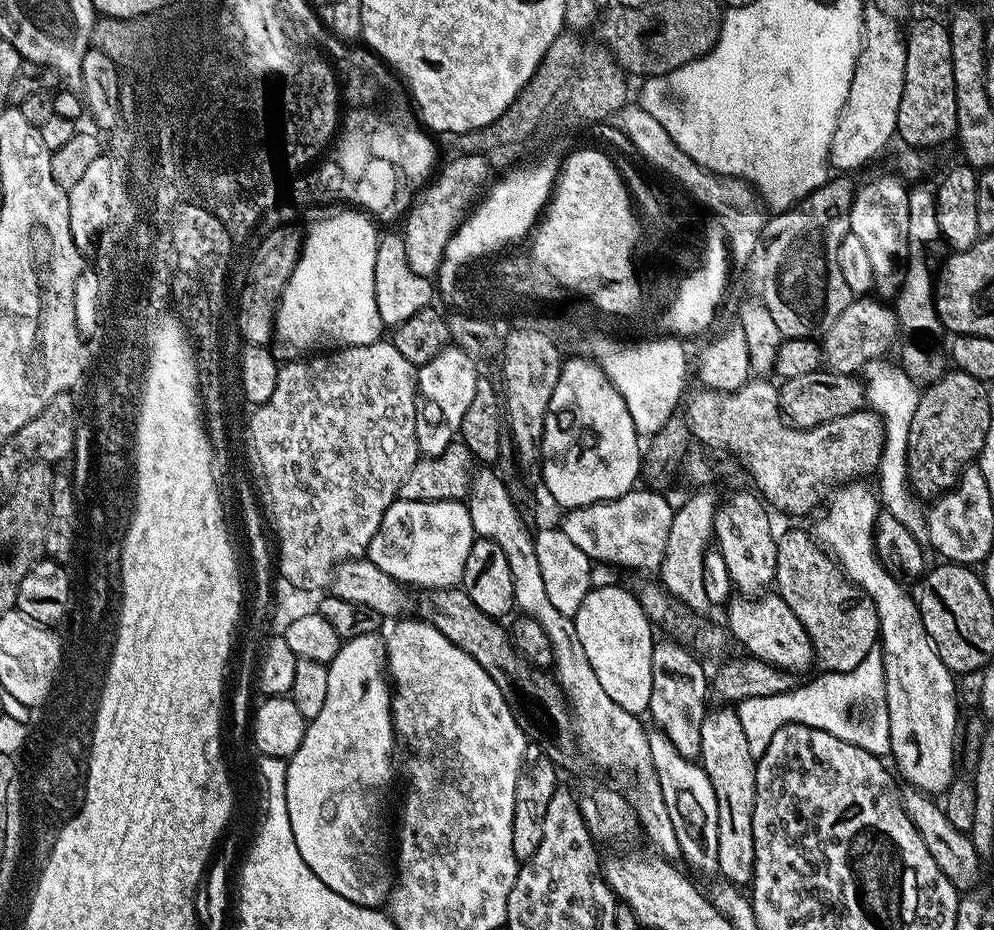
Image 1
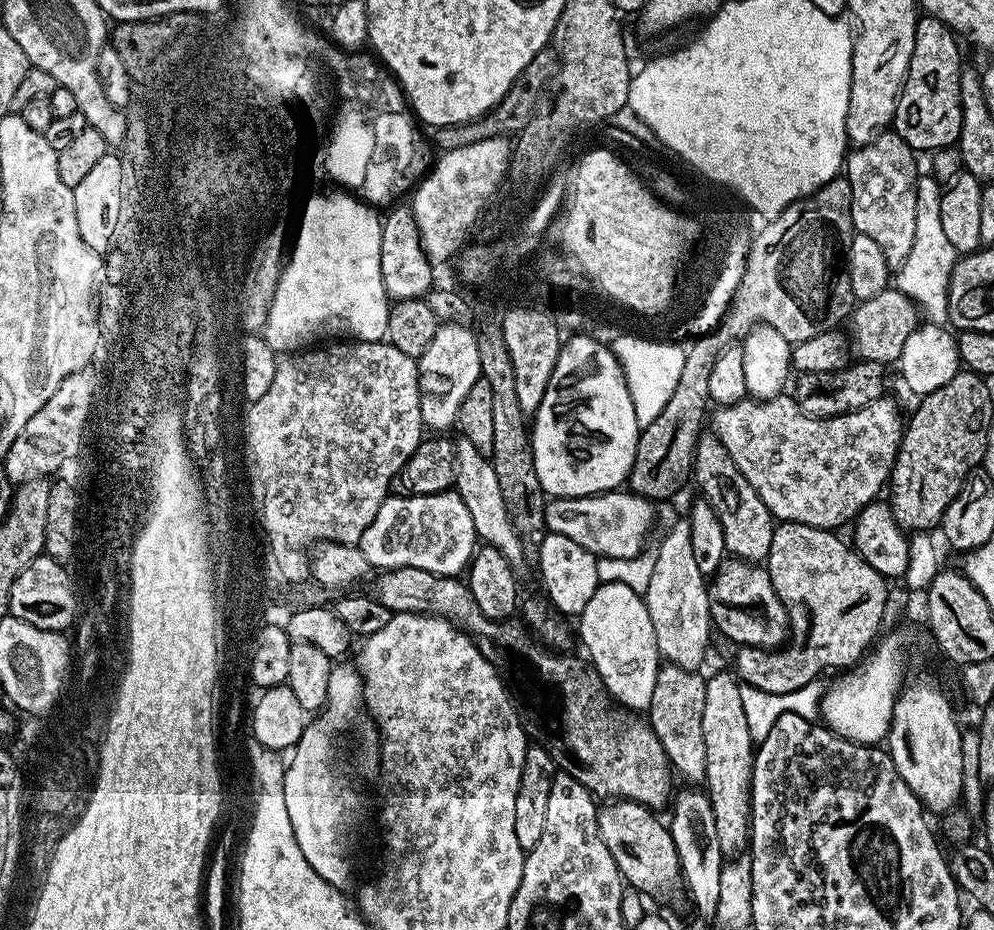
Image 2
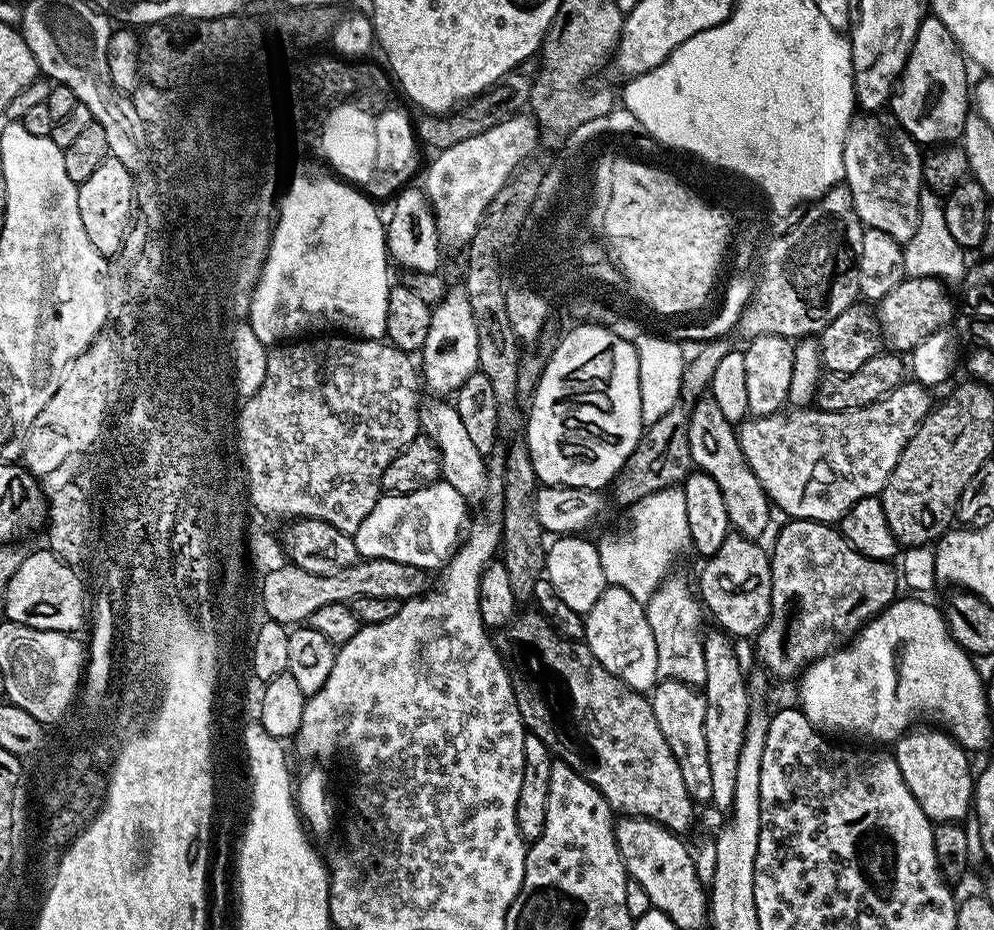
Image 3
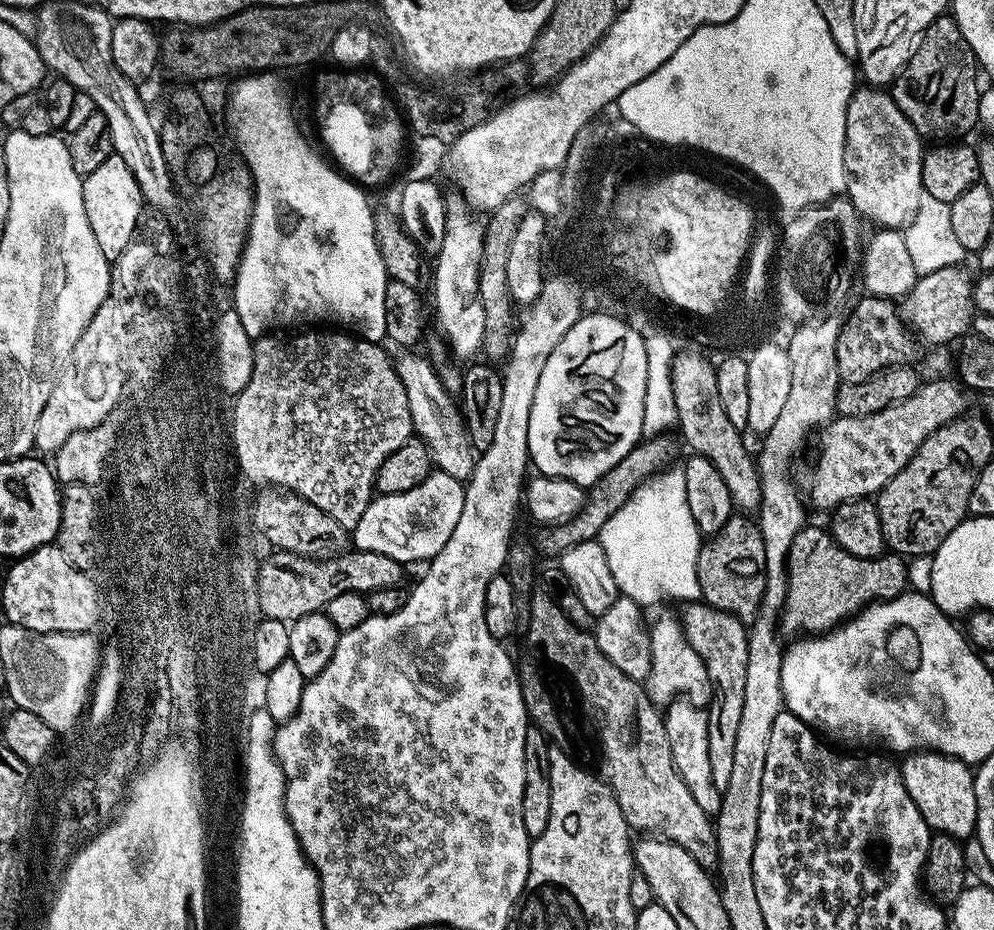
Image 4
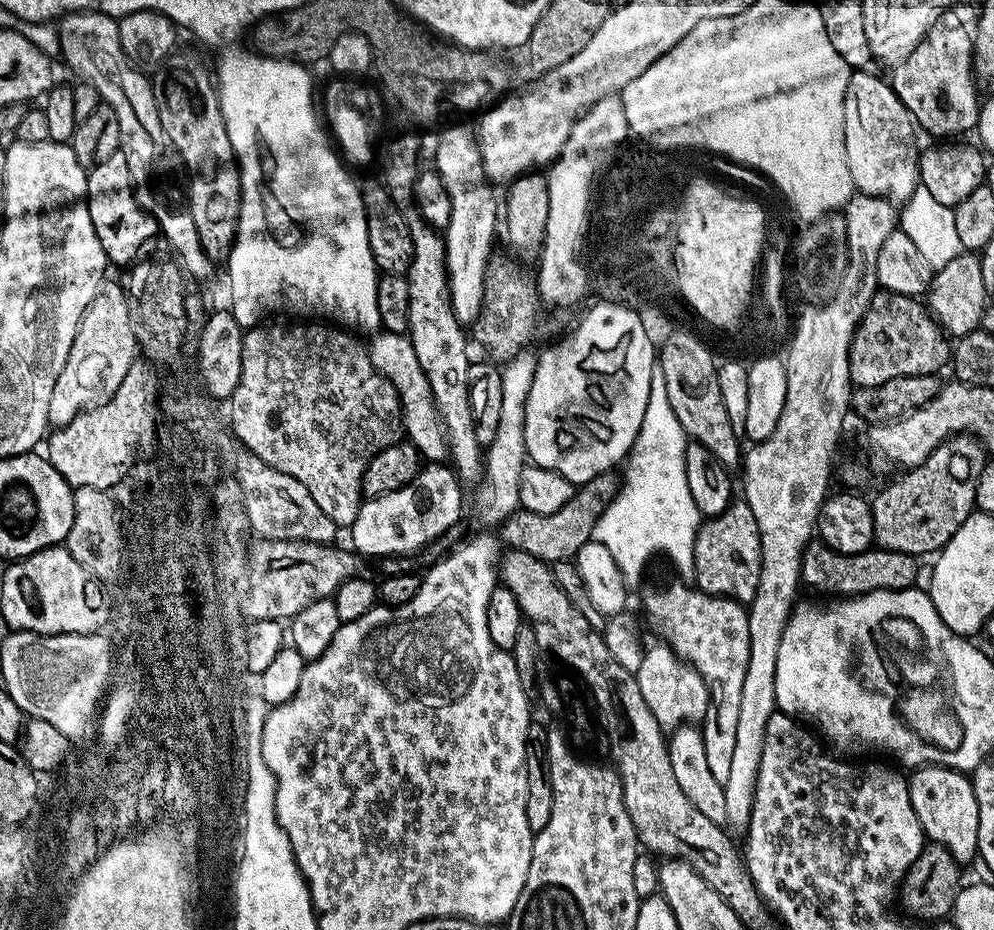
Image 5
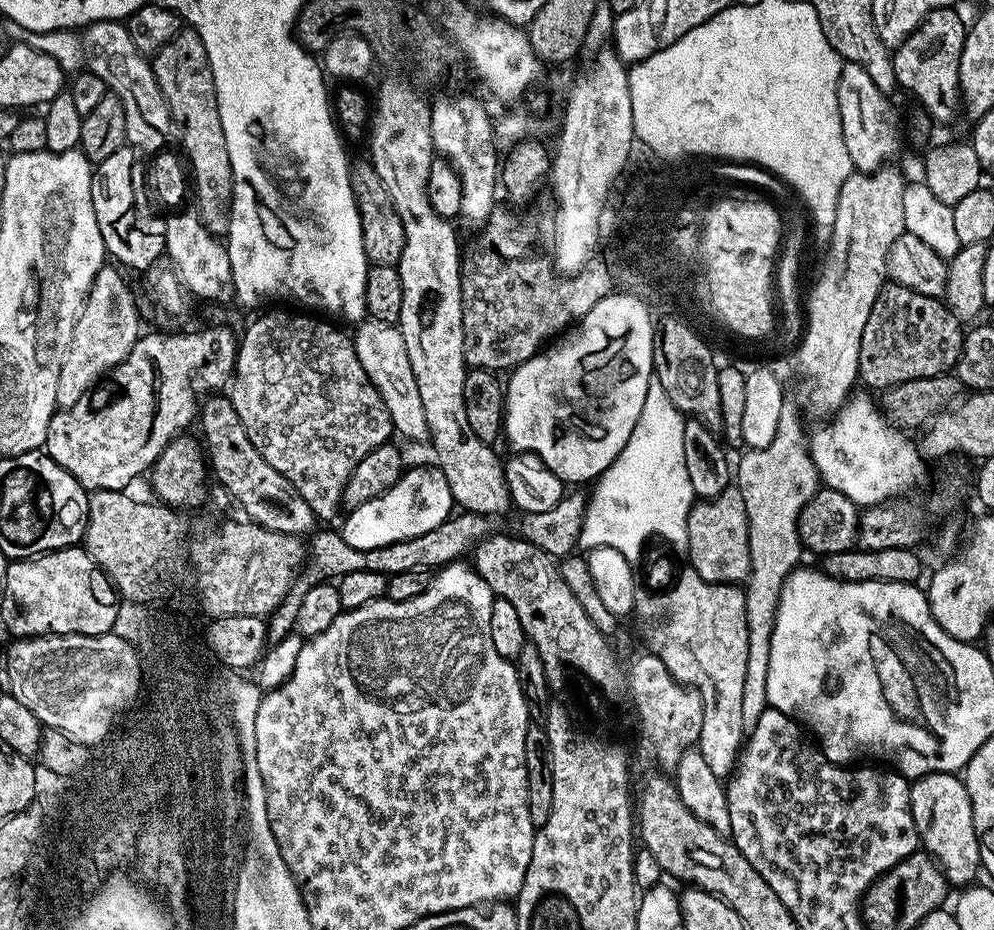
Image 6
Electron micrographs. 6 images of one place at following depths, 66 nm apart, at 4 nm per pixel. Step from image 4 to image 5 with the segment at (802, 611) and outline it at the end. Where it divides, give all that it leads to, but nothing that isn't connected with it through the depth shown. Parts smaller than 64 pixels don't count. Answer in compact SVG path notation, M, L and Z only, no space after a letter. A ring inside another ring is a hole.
M809 542L804 547L804 557L800 559L800 578L816 592L829 592L832 598L861 596L874 590L902 590L913 587L917 557L906 553L895 553L872 546L867 552L844 556L827 545Z

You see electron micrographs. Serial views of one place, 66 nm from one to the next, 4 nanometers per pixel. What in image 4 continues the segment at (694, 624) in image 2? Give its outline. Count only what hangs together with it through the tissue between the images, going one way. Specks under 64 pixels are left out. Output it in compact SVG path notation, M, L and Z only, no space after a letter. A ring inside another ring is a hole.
M660 616L653 624L651 621L648 636L652 657L646 679L646 691L653 704L667 706L681 694L690 694L693 704L707 705L713 694L710 674L702 658L698 658L694 646L690 646L683 623L677 617L675 620L672 616Z

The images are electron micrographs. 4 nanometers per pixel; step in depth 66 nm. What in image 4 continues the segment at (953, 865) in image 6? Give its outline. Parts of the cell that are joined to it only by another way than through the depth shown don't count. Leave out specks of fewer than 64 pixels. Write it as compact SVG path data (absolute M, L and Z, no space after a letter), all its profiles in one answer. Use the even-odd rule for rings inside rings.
M927 750L905 755L903 760L904 764L899 765L900 777L929 829L933 833L945 832L961 842L967 841L967 836L971 837L976 831L973 769L953 756Z

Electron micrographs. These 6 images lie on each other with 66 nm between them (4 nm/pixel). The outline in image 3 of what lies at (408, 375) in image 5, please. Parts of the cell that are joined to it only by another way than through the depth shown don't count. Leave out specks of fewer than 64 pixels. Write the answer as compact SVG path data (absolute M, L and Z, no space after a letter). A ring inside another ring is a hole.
M444 398L428 399L425 399L420 406L420 430L429 440L436 443L436 448L440 452L443 483L454 486L454 490L462 494L465 502L482 499L484 491L487 490L488 484L490 485L488 460L482 454L478 454L472 439L468 437L462 418L458 418L455 403Z

